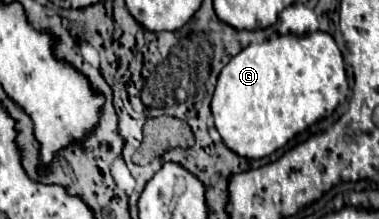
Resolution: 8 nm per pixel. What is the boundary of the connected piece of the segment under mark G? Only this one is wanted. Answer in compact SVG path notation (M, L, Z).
M329 32L279 34L249 44L225 64L213 92L211 112L227 148L255 160L283 148L295 134L331 114L347 90L343 54Z

